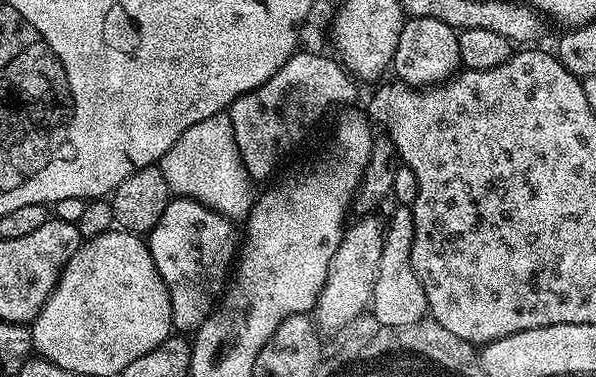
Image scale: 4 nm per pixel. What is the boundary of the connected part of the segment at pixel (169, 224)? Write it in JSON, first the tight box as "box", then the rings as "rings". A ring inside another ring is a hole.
{"box":[147,196,239,334],"rings":[[[185,196],[170,199],[163,218],[147,233],[149,253],[169,291],[174,329],[192,334],[217,307],[239,255],[239,228],[234,221]]]}

